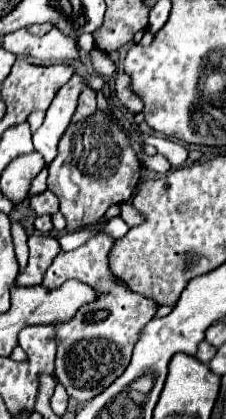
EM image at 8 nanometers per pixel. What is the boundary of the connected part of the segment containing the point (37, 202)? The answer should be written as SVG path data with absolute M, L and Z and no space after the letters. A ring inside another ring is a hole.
M45 190L45 192L31 198L31 208L37 214L49 214L51 216L59 210L59 200L57 200L57 196L53 196L53 192Z

